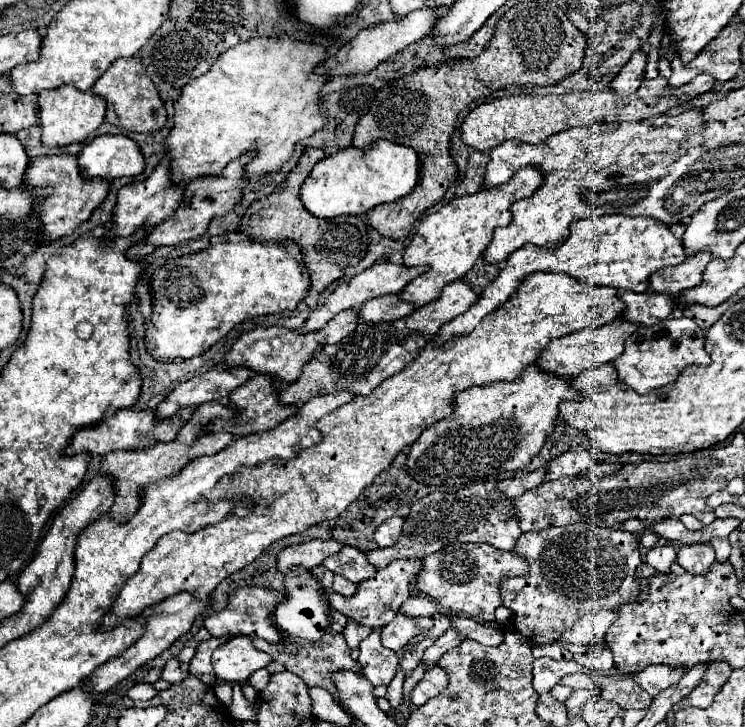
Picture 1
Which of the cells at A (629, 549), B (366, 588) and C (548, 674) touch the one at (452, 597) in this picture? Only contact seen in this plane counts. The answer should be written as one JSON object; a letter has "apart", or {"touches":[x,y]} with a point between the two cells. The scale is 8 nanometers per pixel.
{"A":{"touches":[515,576]},"B":{"touches":[419,570]},"C":"apart"}

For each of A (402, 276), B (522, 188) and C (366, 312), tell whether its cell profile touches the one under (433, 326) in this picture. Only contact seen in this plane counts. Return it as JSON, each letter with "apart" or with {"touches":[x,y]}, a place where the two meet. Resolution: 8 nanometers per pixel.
{"A":"apart","B":{"touches":[441,292]},"C":{"touches":[410,313]}}

